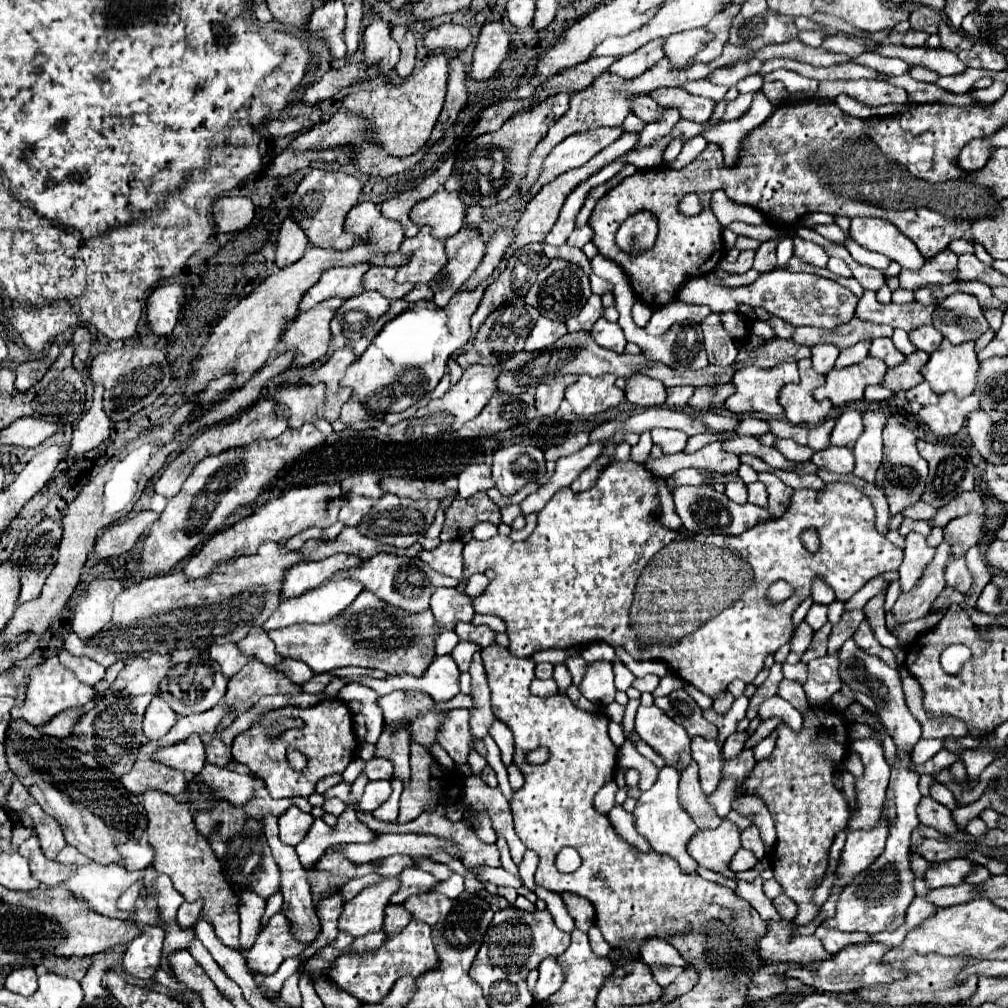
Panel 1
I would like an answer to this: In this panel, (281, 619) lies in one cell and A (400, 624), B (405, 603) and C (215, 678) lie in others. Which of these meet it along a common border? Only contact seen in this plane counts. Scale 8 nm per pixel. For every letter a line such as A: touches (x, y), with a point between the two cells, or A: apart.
A: touches (318, 622)
B: touches (352, 579)
C: apart

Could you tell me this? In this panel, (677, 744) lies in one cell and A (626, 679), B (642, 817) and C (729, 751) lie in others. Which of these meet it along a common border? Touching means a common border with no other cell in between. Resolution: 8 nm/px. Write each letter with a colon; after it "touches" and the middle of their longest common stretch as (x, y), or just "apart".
A: apart
B: touches (674, 767)
C: apart

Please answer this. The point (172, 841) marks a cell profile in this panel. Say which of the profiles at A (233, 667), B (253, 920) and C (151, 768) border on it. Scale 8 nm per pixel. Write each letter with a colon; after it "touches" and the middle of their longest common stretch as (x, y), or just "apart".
A: apart
B: touches (239, 920)
C: touches (160, 791)

